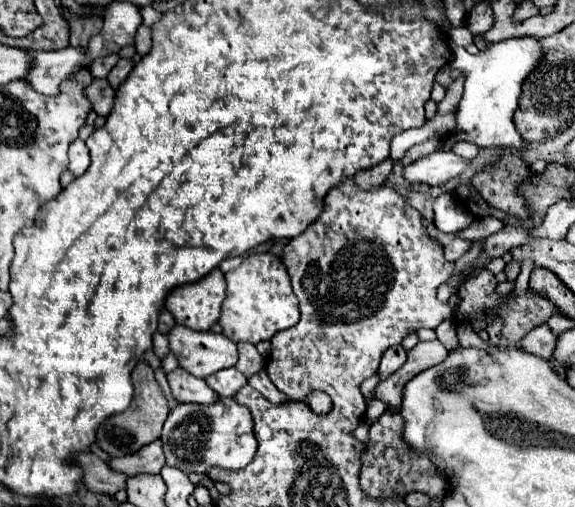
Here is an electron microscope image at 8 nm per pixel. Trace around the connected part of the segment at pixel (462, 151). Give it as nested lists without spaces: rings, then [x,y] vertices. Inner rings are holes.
[[[456,141],[456,145],[452,147],[452,151],[454,151],[456,155],[462,155],[462,157],[472,159],[472,157],[476,157],[476,153],[478,153],[478,145],[468,143],[468,141]]]

